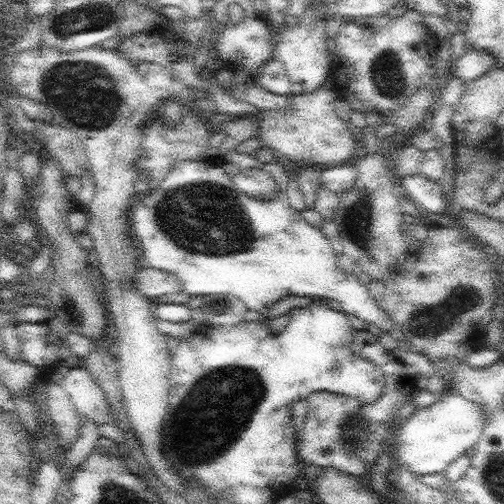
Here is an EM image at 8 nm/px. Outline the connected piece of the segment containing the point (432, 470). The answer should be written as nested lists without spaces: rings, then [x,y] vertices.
[[[447,389],[437,402],[423,408],[417,408],[407,420],[401,421],[401,425],[394,437],[394,457],[398,458],[399,465],[408,467],[414,474],[423,477],[426,474],[438,474],[447,470],[459,456],[469,454],[474,450],[478,439],[487,425],[487,414],[482,405],[464,398],[458,391]]]

